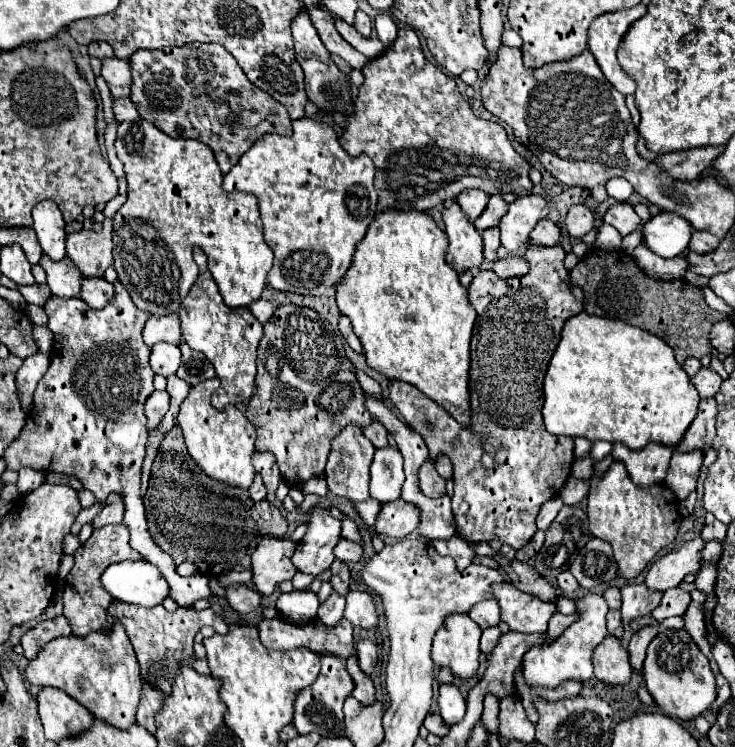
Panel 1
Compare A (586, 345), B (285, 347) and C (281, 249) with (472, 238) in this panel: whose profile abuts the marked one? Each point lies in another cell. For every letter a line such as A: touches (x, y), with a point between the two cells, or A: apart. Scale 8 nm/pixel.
A: apart
B: apart
C: apart

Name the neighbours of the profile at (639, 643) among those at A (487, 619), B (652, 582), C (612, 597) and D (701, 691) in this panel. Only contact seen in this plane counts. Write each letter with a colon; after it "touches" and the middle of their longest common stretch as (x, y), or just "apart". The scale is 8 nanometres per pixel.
A: apart
B: apart
C: apart
D: touches (645, 652)

